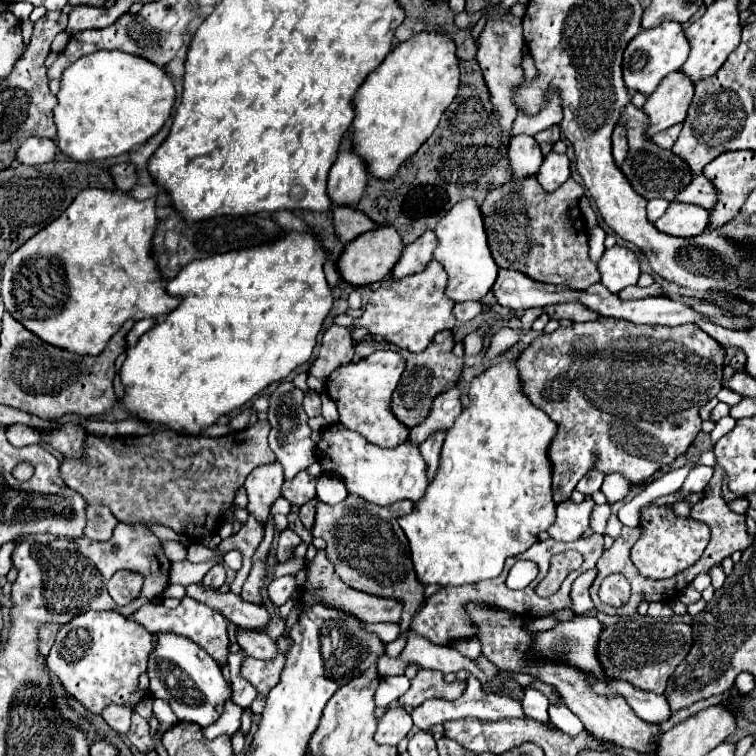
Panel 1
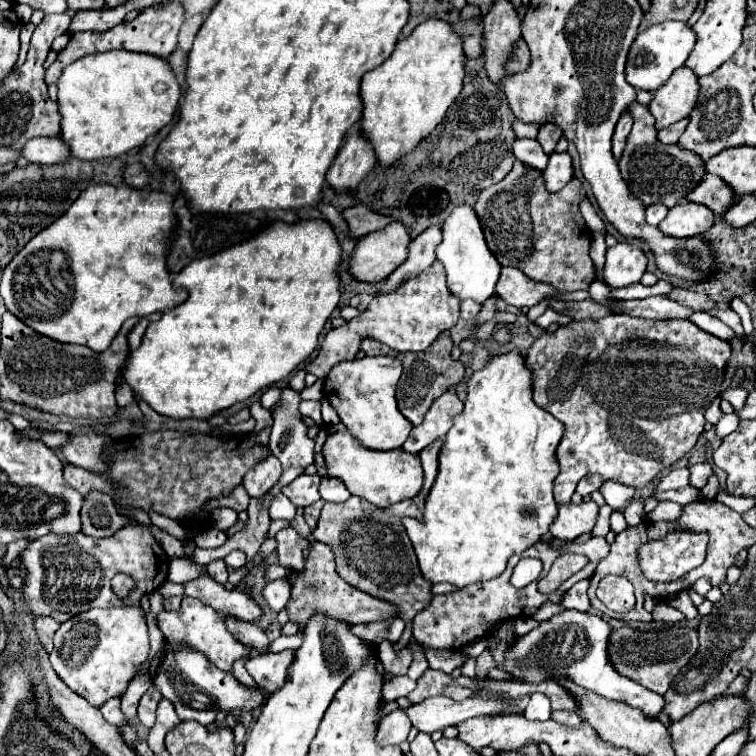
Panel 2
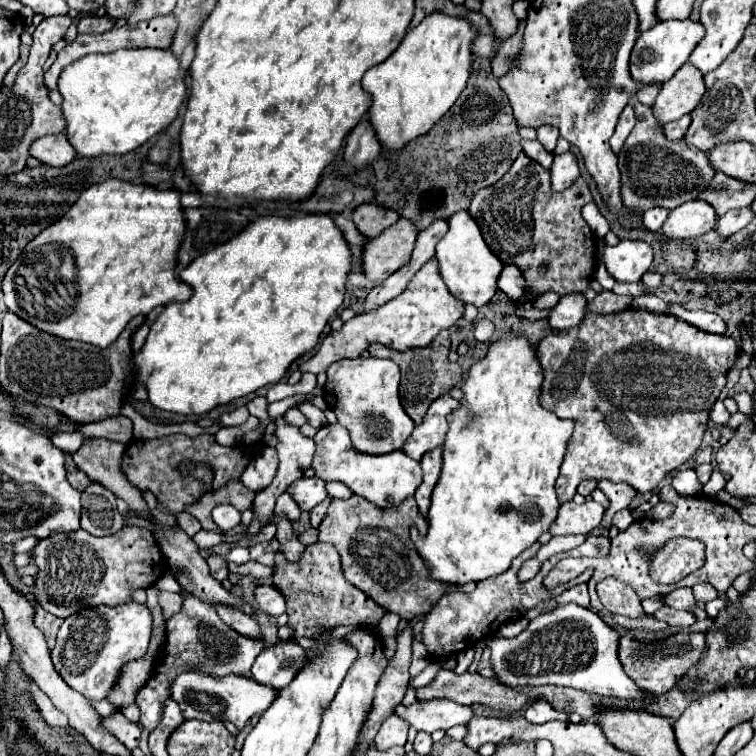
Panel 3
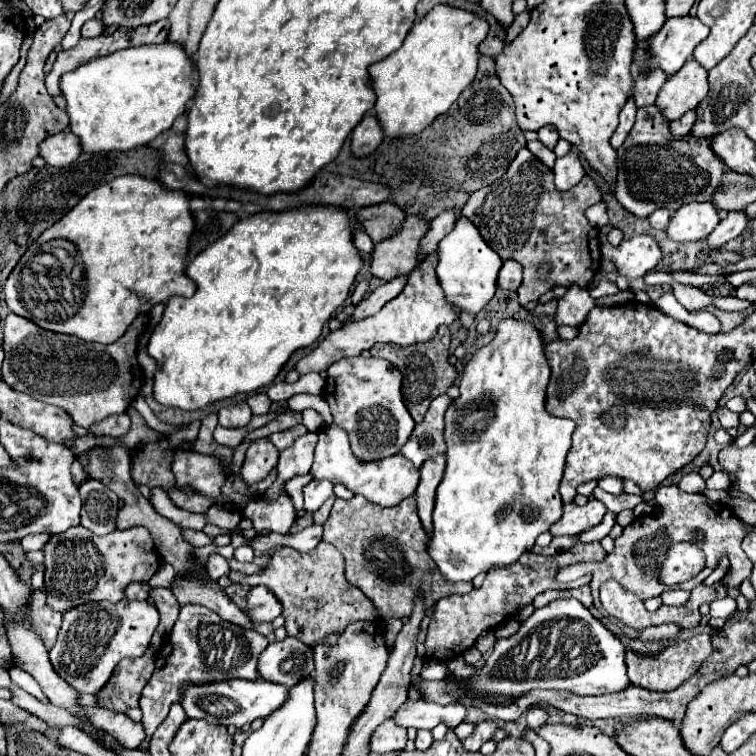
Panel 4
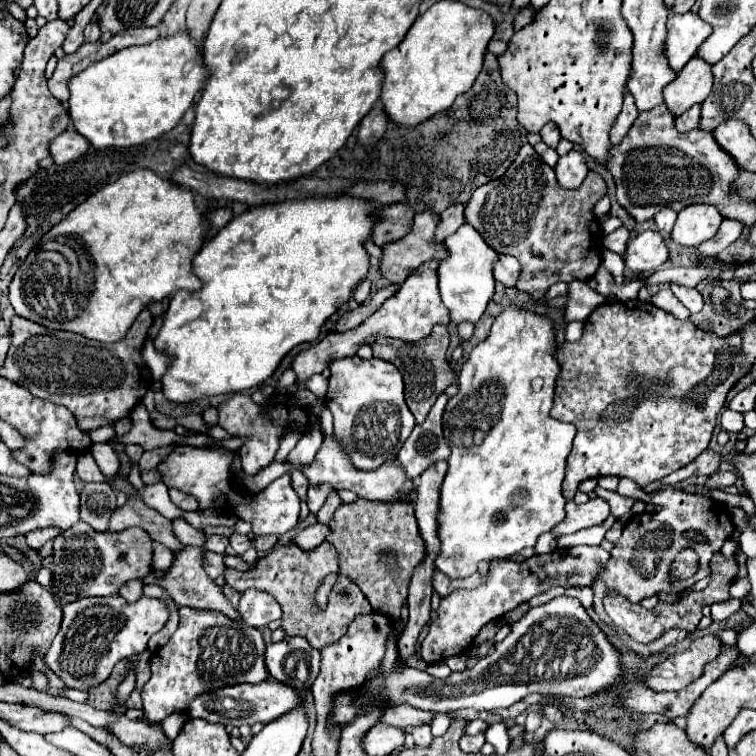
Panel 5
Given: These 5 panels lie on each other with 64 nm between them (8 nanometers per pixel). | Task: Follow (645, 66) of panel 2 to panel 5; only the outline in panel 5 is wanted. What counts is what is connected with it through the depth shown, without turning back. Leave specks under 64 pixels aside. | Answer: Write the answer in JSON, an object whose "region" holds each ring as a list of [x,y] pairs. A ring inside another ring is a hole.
{"region":[[[670,14],[668,34],[664,42],[664,56],[674,72],[680,72],[686,62],[696,54],[698,46],[712,34],[712,26],[704,24],[698,14]]]}

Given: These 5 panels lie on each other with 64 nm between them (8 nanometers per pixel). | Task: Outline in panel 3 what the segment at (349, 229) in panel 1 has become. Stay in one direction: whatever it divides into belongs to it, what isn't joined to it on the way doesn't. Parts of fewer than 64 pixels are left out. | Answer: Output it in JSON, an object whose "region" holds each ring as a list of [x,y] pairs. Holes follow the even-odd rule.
{"region":[[[360,204],[354,212],[352,212],[352,220],[358,228],[358,232],[362,236],[378,236],[382,230],[386,230],[388,226],[396,224],[400,216],[396,216],[396,212],[392,210],[384,210],[384,208],[376,208],[374,204]]]}

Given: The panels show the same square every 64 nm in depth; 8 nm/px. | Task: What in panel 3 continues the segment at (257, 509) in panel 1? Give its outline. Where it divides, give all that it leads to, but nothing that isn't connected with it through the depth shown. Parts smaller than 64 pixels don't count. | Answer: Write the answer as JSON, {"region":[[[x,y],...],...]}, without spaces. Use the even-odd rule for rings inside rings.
{"region":[[[260,446],[256,458],[252,460],[252,464],[248,464],[240,480],[248,490],[260,492],[272,482],[272,478],[276,476],[276,470],[278,470],[276,450],[270,446]]]}

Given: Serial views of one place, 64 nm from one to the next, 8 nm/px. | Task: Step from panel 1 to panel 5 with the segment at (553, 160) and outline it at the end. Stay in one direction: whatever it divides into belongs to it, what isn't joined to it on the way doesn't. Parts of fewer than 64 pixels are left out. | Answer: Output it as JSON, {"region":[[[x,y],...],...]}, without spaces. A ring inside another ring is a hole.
{"region":[[[570,150],[566,156],[562,156],[554,168],[556,180],[562,188],[578,188],[588,174],[588,166],[584,162],[584,156],[578,150]]]}

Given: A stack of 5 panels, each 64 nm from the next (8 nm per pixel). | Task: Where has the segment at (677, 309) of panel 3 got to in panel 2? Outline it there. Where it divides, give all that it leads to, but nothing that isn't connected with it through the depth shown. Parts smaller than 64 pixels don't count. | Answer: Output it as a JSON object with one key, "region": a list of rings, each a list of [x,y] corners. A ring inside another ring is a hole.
{"region":[[[694,312],[694,314],[690,316],[690,322],[694,322],[698,328],[702,328],[704,332],[708,332],[708,334],[712,334],[712,336],[720,338],[720,340],[732,342],[732,340],[736,340],[736,338],[738,338],[738,336],[734,334],[734,330],[732,330],[732,328],[728,328],[724,322],[720,322],[718,318],[714,318],[714,316],[710,316],[710,314]]]}

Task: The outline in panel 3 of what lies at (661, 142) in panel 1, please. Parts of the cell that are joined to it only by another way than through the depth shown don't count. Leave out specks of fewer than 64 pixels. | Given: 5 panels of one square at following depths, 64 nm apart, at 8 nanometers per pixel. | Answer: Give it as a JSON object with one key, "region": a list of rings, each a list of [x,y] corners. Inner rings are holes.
{"region":[[[682,116],[680,120],[664,124],[662,128],[664,128],[664,134],[668,140],[682,140],[684,132],[688,130],[688,124],[690,124],[690,116]]]}

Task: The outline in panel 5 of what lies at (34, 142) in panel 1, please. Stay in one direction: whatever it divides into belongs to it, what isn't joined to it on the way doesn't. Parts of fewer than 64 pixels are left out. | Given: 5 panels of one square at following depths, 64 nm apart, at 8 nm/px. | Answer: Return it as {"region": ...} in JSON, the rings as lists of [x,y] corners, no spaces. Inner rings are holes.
{"region":[[[66,130],[50,142],[48,150],[54,164],[62,166],[80,158],[88,150],[88,140],[84,140],[76,130]]]}

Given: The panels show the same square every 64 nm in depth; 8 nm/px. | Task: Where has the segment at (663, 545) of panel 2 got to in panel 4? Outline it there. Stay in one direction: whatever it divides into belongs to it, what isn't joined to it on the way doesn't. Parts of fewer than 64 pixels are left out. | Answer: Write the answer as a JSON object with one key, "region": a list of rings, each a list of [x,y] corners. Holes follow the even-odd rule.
{"region":[[[690,542],[674,544],[666,552],[658,580],[666,586],[686,582],[704,568],[704,562],[706,562],[706,556],[696,544],[690,544]]]}

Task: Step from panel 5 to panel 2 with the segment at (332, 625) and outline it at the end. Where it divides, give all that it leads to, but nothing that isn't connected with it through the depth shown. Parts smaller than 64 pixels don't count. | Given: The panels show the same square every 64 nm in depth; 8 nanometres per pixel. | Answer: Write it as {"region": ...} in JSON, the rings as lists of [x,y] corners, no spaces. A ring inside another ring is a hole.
{"region":[[[312,542],[310,556],[306,558],[306,568],[302,574],[294,572],[290,576],[292,580],[292,596],[286,606],[288,616],[292,622],[296,622],[300,628],[312,612],[324,612],[326,616],[338,616],[338,620],[348,620],[350,624],[370,624],[380,622],[392,616],[398,616],[398,610],[394,604],[378,600],[374,596],[368,596],[366,592],[360,592],[358,588],[352,588],[350,584],[344,584],[344,580],[336,574],[332,560],[332,550],[322,542]]]}

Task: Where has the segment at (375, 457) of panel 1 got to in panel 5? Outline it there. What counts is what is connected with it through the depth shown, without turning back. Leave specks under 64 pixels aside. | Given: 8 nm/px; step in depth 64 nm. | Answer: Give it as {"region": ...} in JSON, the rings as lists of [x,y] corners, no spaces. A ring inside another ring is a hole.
{"region":[[[324,438],[320,450],[316,452],[314,462],[308,468],[304,468],[304,474],[310,480],[310,484],[330,482],[334,488],[346,488],[346,490],[356,492],[360,498],[376,500],[376,502],[386,502],[386,504],[398,502],[404,494],[414,490],[414,480],[410,480],[406,476],[406,472],[404,472],[404,468],[402,468],[398,458],[384,462],[380,468],[376,468],[372,472],[364,472],[364,470],[358,470],[350,462],[350,456],[344,452],[344,448],[334,438]]]}

